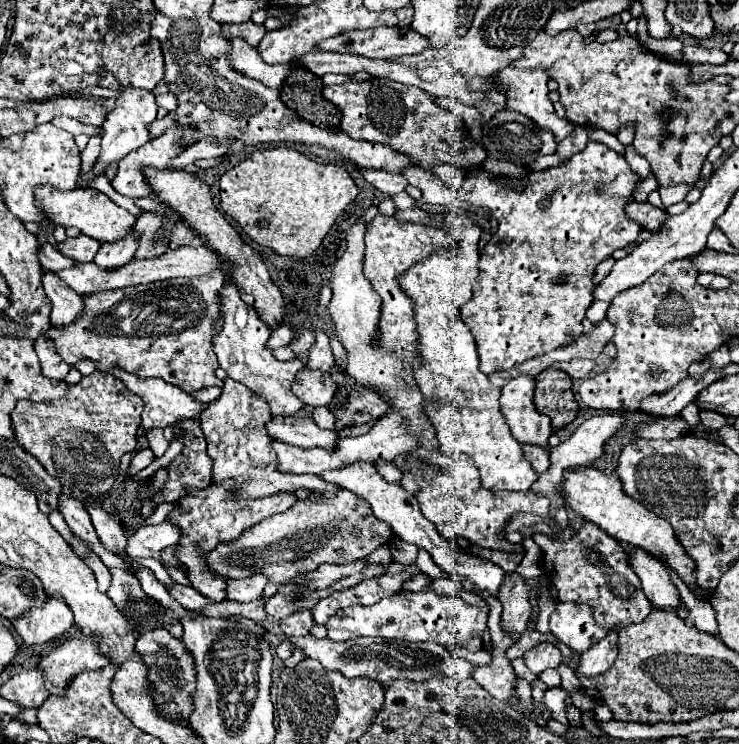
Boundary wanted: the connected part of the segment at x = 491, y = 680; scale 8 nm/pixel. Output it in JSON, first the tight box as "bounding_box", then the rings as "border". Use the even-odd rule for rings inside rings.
{"bounding_box":[473,597,515,703],"border":[[[485,597],[485,601],[491,607],[487,629],[491,633],[495,651],[493,651],[493,663],[477,667],[475,673],[473,673],[473,677],[495,699],[501,699],[503,703],[509,703],[509,697],[511,697],[513,687],[515,687],[515,673],[513,673],[513,667],[509,665],[509,659],[505,657],[505,651],[511,645],[511,641],[505,637],[505,633],[499,627],[501,603],[495,597]]]}

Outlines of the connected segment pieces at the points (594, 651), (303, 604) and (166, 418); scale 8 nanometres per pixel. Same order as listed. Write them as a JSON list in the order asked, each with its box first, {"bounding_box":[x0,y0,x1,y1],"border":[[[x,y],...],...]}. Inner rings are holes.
[{"bounding_box":[577,629,617,677],"border":[[[617,629],[609,631],[605,639],[601,639],[597,645],[593,645],[589,651],[585,651],[577,663],[577,675],[579,677],[591,677],[591,675],[603,675],[617,657]]]},{"bounding_box":[265,559,387,619],"border":[[[359,559],[355,563],[345,563],[345,565],[339,565],[339,567],[337,565],[323,565],[317,571],[309,573],[306,576],[298,576],[299,579],[294,580],[294,583],[287,583],[287,585],[279,587],[279,593],[273,595],[267,601],[265,611],[273,619],[285,619],[285,617],[289,617],[291,613],[295,613],[299,609],[311,609],[319,599],[331,595],[333,591],[341,591],[341,589],[353,587],[355,583],[359,583],[363,579],[371,579],[371,577],[377,577],[377,575],[383,575],[383,573],[387,573],[387,567],[367,565],[363,559]],[[327,569],[331,569],[331,571],[327,571]]]},{"bounding_box":[107,367,207,431],"border":[[[111,367],[107,373],[121,379],[129,391],[137,393],[145,401],[145,411],[141,417],[145,431],[151,427],[167,427],[183,417],[195,419],[207,407],[161,379],[137,379],[137,375],[121,371],[121,367]]]}]

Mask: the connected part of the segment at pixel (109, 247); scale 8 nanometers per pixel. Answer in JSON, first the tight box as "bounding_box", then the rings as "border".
{"bounding_box":[93,233,137,271],"border":[[[131,233],[125,239],[119,239],[113,243],[103,243],[93,261],[97,263],[97,267],[101,267],[105,271],[115,271],[117,267],[123,267],[125,263],[129,263],[133,259],[135,249],[137,249],[137,239]]]}

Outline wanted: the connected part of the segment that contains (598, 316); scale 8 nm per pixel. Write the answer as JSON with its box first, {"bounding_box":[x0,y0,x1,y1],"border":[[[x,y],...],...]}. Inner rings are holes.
{"bounding_box":[587,301,609,323],"border":[[[595,301],[595,303],[589,307],[589,311],[587,311],[587,319],[589,319],[591,323],[599,323],[599,321],[605,317],[607,307],[609,307],[609,303],[605,303],[605,301]]]}

